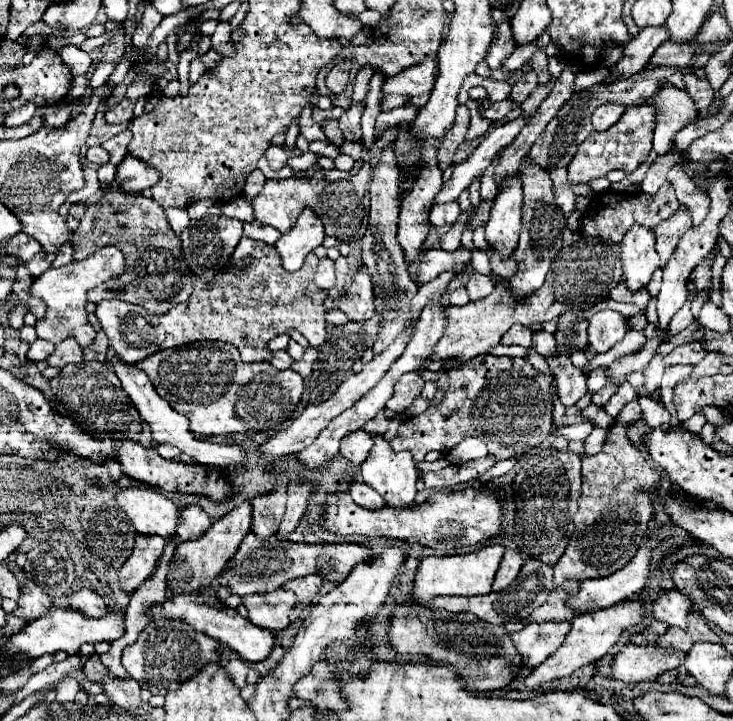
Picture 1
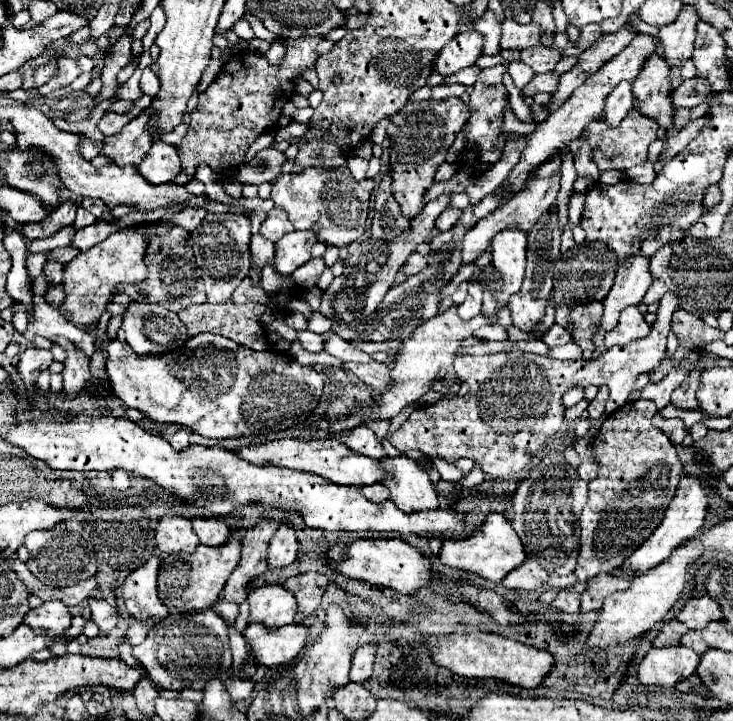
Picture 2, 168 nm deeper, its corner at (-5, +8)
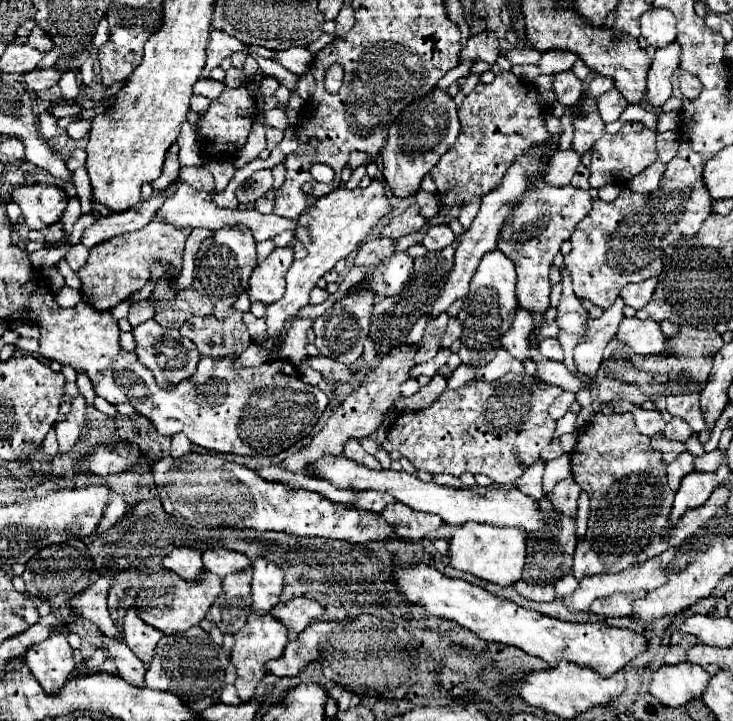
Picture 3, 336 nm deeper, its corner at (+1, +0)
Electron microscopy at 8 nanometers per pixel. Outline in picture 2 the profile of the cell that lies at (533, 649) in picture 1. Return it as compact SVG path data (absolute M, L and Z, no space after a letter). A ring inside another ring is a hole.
M576 582L576 586L568 588L568 590L560 590L560 594L556 596L556 600L550 604L552 608L558 608L562 612L568 612L570 616L576 616L580 614L580 602L578 602L578 596L580 592L586 588L586 584L582 582Z

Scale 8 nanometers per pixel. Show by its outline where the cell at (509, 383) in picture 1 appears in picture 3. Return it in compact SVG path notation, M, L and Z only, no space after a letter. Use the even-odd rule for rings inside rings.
M506 374L492 384L476 380L476 386L464 386L458 390L446 388L440 398L436 398L428 408L416 412L404 412L396 418L392 428L382 442L382 448L387 452L398 451L405 456L416 470L424 470L430 474L454 474L460 476L464 472L470 474L486 474L498 484L512 484L522 472L538 460L540 450L546 448L556 430L556 420L550 418L548 406L562 394L562 388L538 388L532 384L532 378L520 374Z

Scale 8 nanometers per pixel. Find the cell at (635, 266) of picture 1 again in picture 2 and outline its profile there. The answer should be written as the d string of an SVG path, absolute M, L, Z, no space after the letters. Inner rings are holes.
M636 254L636 258L628 258L628 268L618 266L614 286L604 298L604 316L600 320L600 330L594 336L594 344L598 348L604 344L604 334L616 326L620 310L630 304L640 304L640 300L644 298L648 286L654 280L652 272L648 270L648 262L650 258Z

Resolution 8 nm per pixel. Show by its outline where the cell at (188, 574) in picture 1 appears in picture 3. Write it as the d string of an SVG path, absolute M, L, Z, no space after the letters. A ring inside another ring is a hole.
M160 570L160 572L154 572L148 576L148 580L144 582L144 586L140 588L140 592L134 600L134 608L138 610L140 618L146 624L152 624L162 634L166 634L166 636L180 634L188 628L200 624L200 620L204 620L206 612L210 610L214 598L220 594L220 590L222 590L222 580L212 572L206 572L204 578L198 582L186 582L170 570Z

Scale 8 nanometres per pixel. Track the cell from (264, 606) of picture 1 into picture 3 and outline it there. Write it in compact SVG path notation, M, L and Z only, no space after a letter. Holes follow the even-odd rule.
M250 614L248 616L248 622L246 626L234 636L236 638L236 644L234 644L234 650L232 650L232 664L236 666L238 670L238 678L236 678L236 690L238 690L238 696L242 702L248 702L256 696L256 688L258 684L262 682L262 678L268 674L266 672L266 662L268 660L276 660L282 656L286 644L288 644L288 636L286 636L286 630L282 626L282 622L278 622L276 618L270 618L270 614L266 616L256 616L256 614Z

